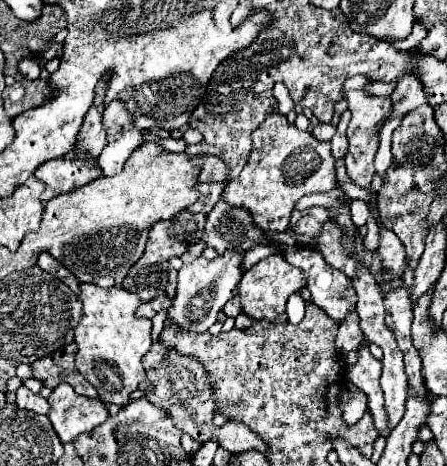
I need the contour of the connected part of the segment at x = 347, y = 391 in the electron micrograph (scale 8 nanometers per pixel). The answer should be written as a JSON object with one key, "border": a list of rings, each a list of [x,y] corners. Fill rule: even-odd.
{"border":[[[347,383],[341,391],[341,413],[345,425],[355,425],[367,411],[369,411],[369,401],[365,399],[363,391],[357,391],[353,383]]]}

